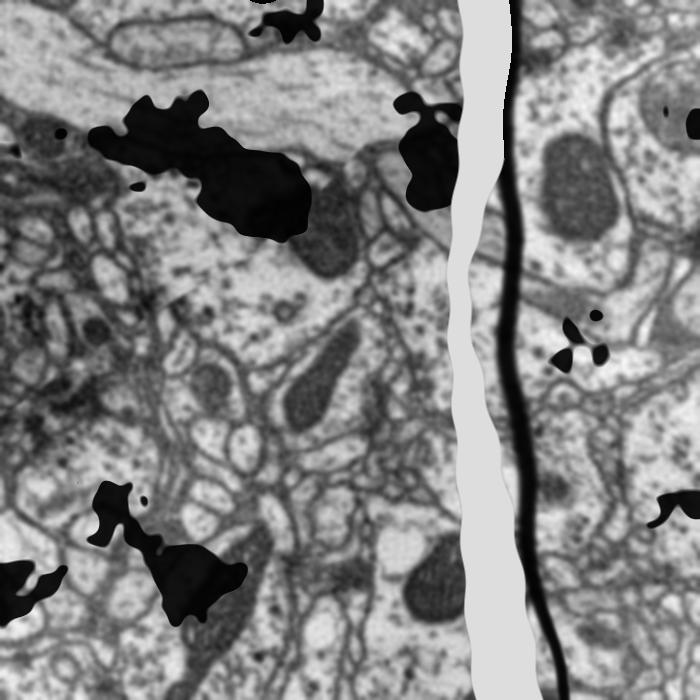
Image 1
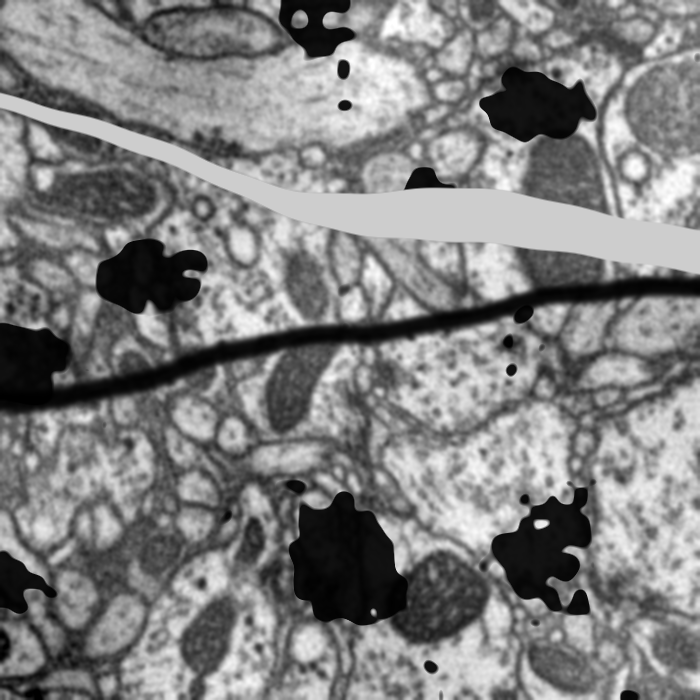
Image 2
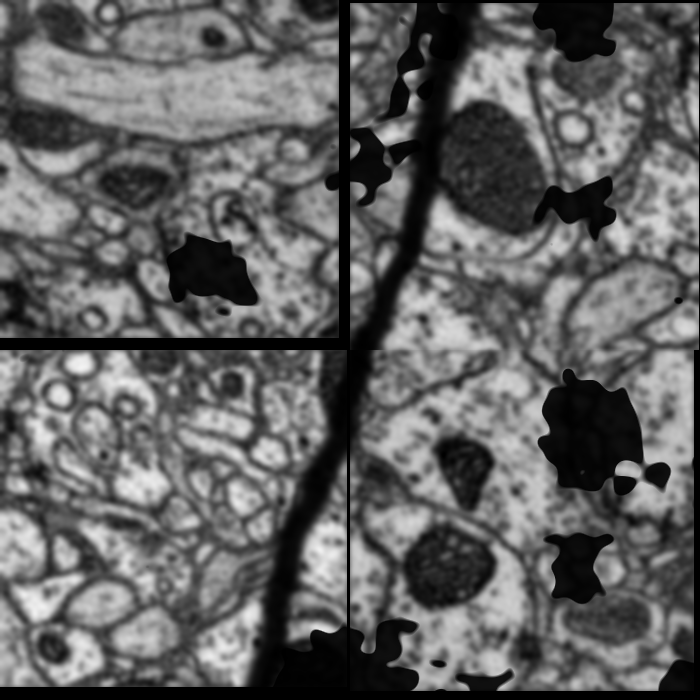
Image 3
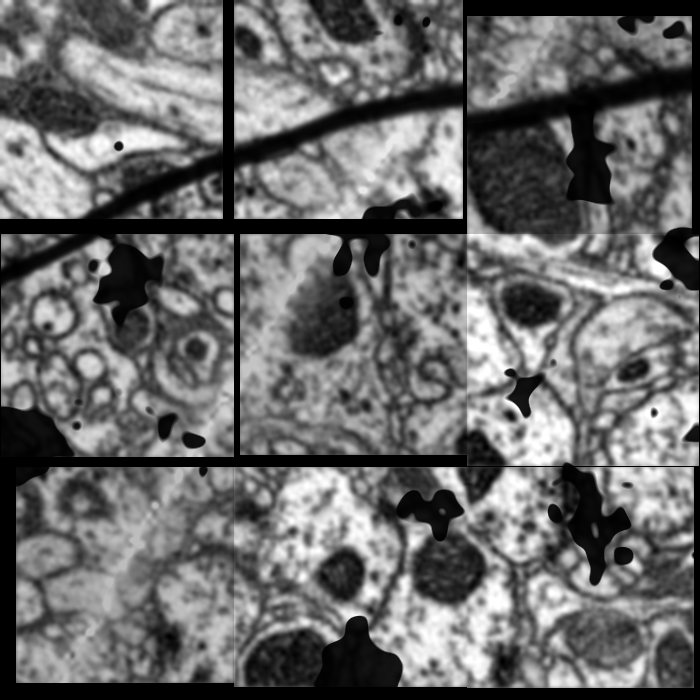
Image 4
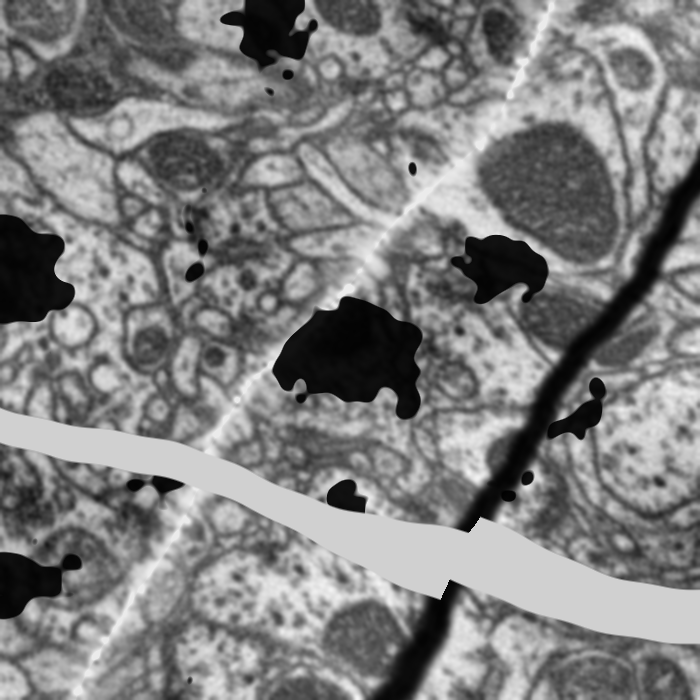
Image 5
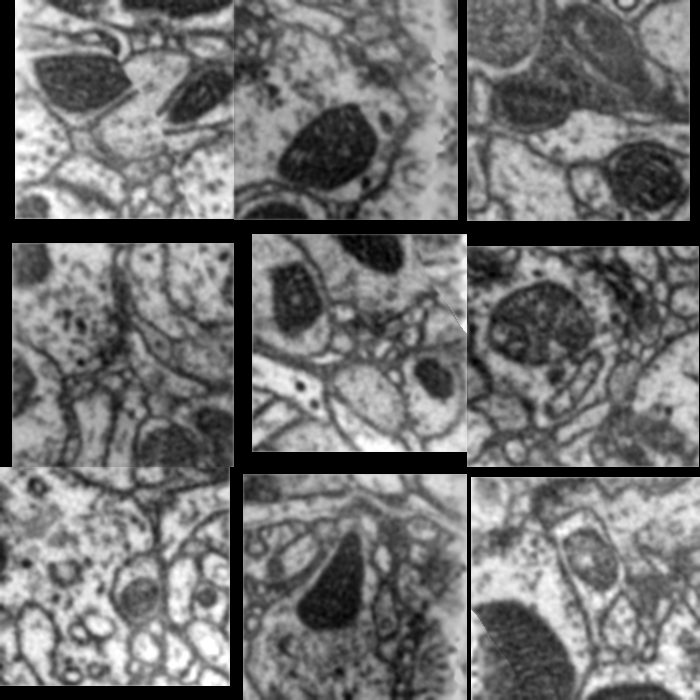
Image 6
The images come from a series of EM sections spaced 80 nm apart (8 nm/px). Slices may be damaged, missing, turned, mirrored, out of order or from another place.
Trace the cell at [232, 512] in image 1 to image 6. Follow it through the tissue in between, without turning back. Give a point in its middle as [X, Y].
[637, 256]

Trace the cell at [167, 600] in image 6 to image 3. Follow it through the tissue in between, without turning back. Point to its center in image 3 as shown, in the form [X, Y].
[203, 418]

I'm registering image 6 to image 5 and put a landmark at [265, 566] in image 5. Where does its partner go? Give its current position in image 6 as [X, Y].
[240, 93]

